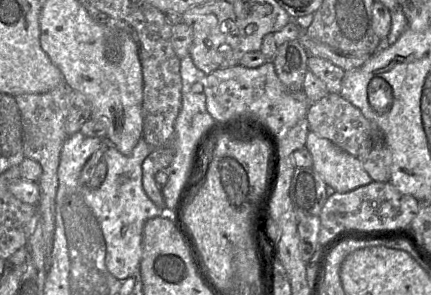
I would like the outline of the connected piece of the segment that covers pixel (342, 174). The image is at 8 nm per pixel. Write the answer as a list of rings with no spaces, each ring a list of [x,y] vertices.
[[[309,131],[305,148],[312,156],[313,170],[336,192],[346,193],[373,181],[358,159],[314,132]]]

